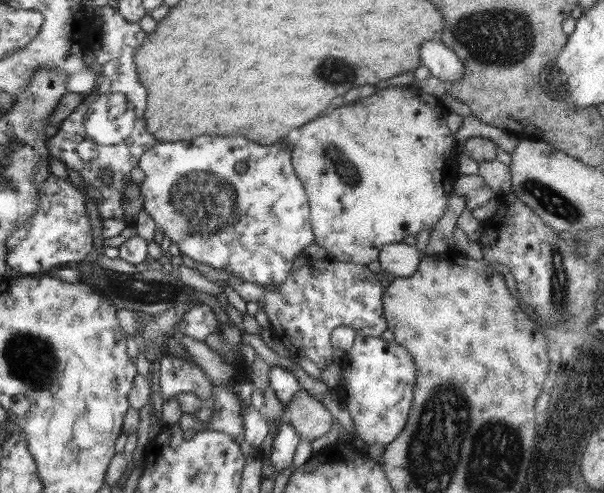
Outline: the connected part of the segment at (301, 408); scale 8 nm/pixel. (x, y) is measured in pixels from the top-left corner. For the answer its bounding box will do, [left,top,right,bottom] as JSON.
[285,389,333,443]

